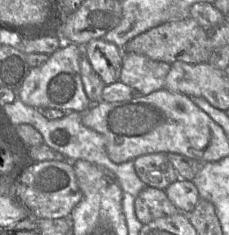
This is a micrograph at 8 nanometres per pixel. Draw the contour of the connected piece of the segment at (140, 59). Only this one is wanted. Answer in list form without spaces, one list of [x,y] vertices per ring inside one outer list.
[[[123,52],[119,81],[136,89],[142,96],[164,88],[171,64],[154,61],[144,55]]]

